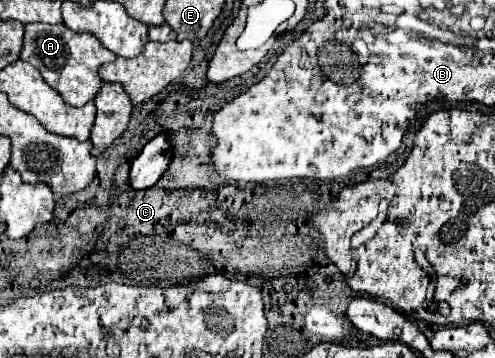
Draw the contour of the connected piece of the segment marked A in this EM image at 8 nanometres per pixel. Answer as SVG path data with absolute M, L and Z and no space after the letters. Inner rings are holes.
M34 23L34 25L26 25L24 49L20 59L34 65L40 71L40 75L46 79L46 83L54 87L68 105L82 107L88 101L92 101L100 91L100 77L98 77L100 65L110 63L116 57L118 57L116 53L106 49L90 33L76 33L66 25Z

